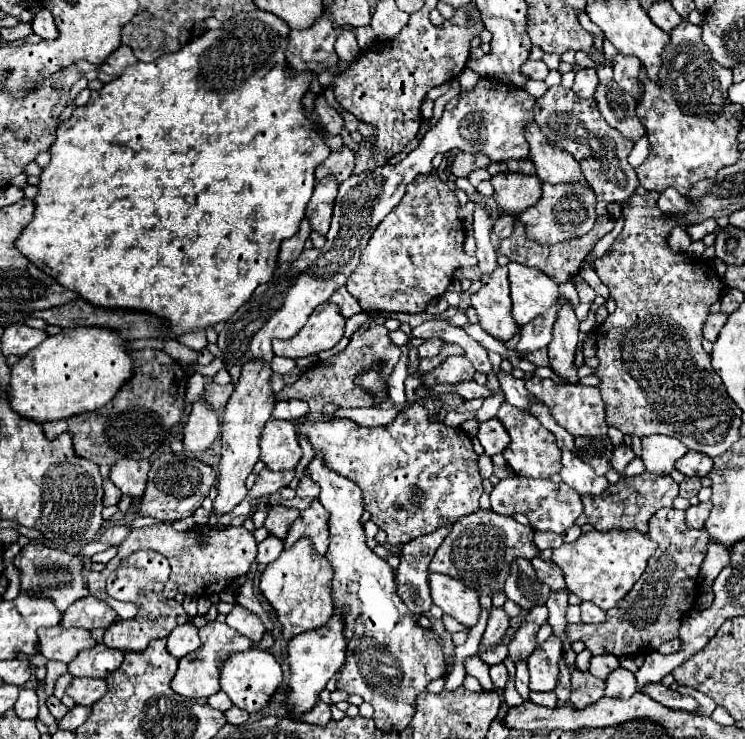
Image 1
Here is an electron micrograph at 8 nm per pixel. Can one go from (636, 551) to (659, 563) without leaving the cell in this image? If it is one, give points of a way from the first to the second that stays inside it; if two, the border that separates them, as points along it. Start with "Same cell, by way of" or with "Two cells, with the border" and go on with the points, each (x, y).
Two cells, with the border (617, 603), (625, 598), (625, 595), (629, 593), (633, 585), (639, 580), (639, 577), (643, 575), (651, 555), (656, 551), (656, 543), (648, 535)

